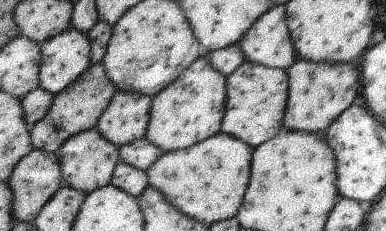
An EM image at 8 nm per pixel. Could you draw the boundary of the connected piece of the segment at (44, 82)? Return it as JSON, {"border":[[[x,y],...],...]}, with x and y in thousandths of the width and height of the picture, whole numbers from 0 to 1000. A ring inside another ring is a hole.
{"border":[[[187,117],[109,199],[104,377],[148,416],[241,277],[231,147]]]}

